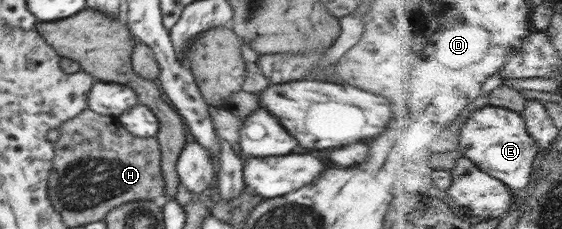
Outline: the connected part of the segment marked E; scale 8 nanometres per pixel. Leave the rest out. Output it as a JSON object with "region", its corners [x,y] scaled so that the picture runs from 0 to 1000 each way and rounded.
{"region":[[[875,454],[849,480],[829,528],[817,651],[867,755],[899,790],[915,843],[950,799],[950,747],[964,686],[963,638],[945,590],[932,493]]]}

